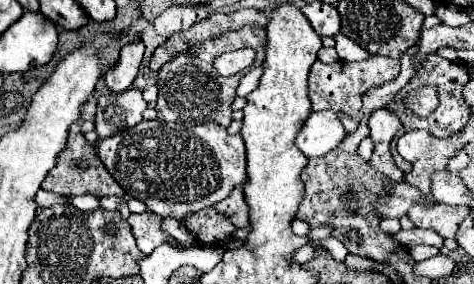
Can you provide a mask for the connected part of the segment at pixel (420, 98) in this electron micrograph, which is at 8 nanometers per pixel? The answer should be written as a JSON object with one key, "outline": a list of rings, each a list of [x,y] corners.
{"outline":[[[422,87],[418,91],[412,91],[406,99],[408,111],[420,117],[428,116],[438,106],[438,102],[436,87]]]}

